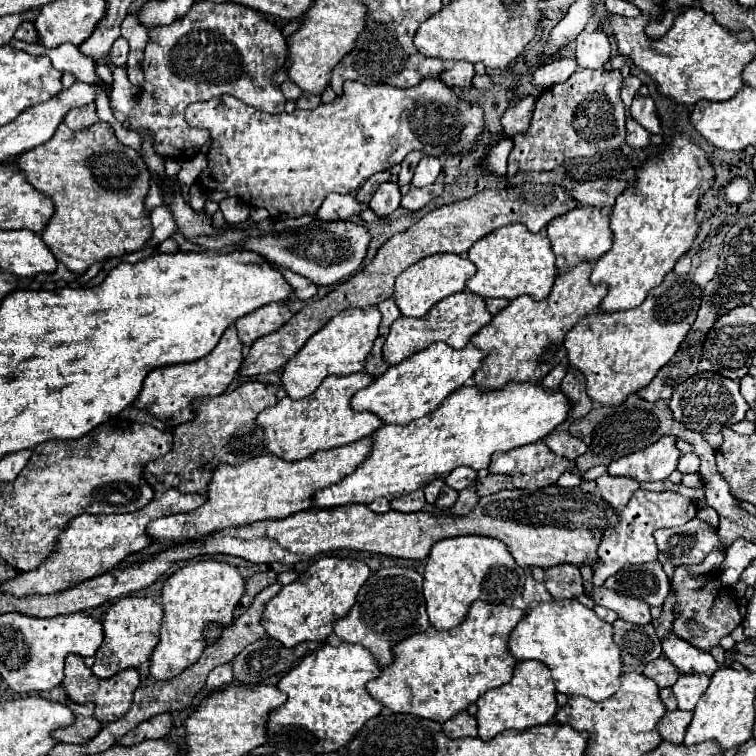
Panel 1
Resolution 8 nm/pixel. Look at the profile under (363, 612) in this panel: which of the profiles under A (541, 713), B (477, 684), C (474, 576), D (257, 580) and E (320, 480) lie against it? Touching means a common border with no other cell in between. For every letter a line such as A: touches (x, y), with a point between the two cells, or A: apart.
A: apart
B: touches (401, 641)
C: touches (425, 601)
D: apart
E: apart

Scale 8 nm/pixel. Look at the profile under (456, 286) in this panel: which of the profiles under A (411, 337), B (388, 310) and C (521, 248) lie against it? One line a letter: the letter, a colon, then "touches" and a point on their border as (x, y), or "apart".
A: touches (433, 305)
B: touches (396, 305)
C: touches (474, 274)

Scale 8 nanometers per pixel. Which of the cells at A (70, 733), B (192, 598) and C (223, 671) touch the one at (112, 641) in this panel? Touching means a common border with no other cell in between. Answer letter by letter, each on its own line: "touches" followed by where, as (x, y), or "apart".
A: apart
B: touches (159, 629)
C: apart

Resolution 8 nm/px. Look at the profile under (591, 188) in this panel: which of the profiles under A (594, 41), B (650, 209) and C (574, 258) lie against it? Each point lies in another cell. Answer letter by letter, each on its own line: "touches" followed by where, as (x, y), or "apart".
A: apart
B: touches (620, 194)
C: touches (591, 206)

